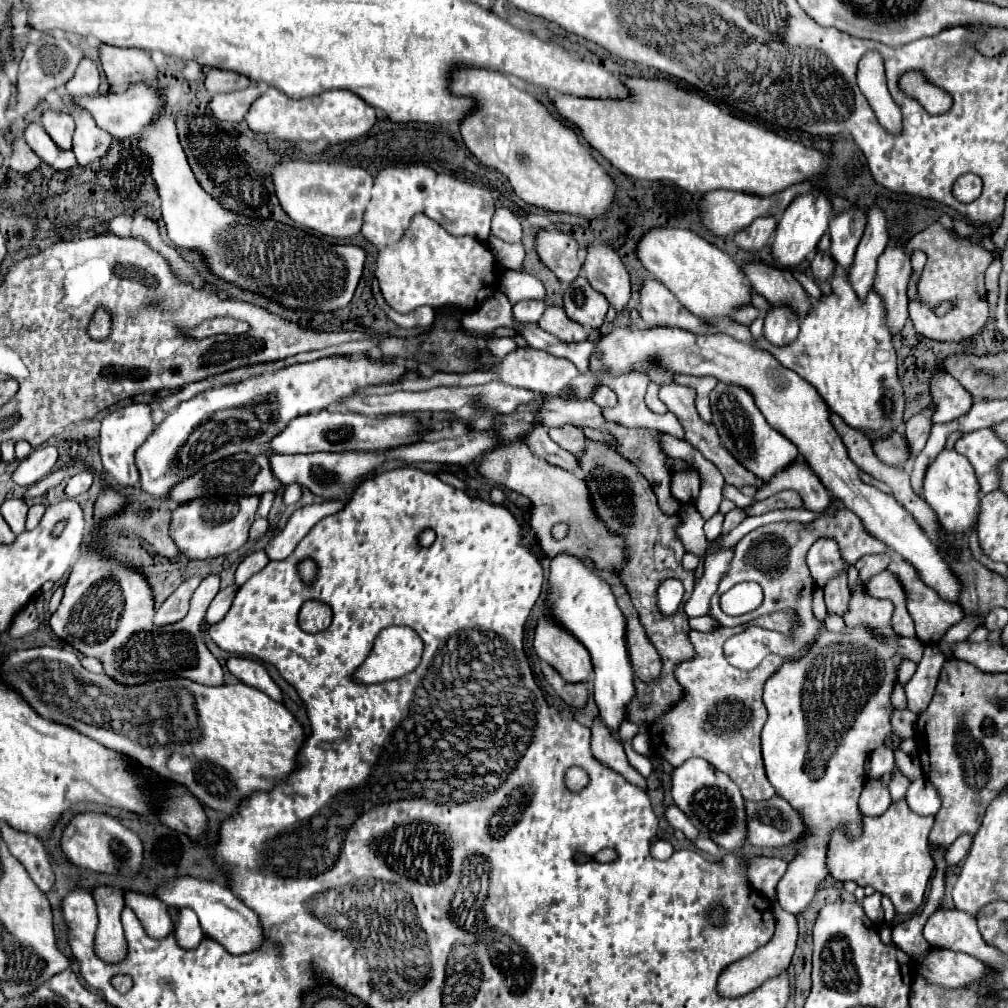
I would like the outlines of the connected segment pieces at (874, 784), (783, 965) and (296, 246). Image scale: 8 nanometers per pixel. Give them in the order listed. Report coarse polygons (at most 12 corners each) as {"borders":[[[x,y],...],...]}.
{"borders":[[[867,780],[859,798],[865,816],[881,816],[891,804],[887,786]],[[773,908],[775,936],[719,976],[723,996],[745,996],[789,968],[793,914]],[[173,106],[141,132],[173,244],[283,308],[335,312],[365,250],[221,208]]]}

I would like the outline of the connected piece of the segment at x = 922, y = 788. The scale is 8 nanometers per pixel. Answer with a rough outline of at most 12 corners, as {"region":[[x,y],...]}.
{"region":[[925,776],[911,782],[907,804],[929,816],[941,808],[939,792]]}

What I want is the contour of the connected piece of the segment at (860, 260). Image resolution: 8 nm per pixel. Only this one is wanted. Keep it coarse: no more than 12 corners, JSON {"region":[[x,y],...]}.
{"region":[[869,206],[865,234],[849,268],[861,298],[873,288],[887,234],[885,212]]}

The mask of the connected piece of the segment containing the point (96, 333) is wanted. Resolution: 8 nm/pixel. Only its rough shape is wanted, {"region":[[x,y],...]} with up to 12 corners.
{"region":[[99,308],[91,320],[89,334],[97,340],[109,336],[111,316]]}

